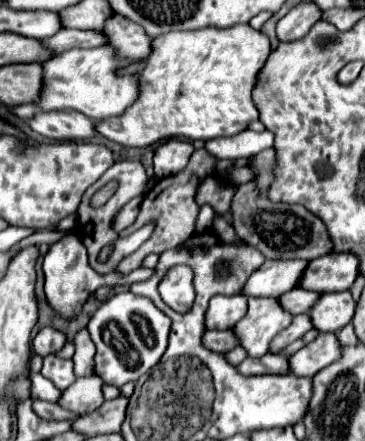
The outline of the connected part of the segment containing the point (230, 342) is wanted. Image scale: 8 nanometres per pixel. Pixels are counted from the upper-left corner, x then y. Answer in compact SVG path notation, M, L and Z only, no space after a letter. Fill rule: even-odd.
M208 330L204 334L204 344L214 352L230 352L240 346L240 340L234 330Z

